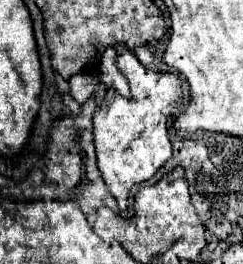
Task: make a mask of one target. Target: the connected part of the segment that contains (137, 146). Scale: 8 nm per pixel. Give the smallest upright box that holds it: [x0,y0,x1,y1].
[94,50,182,210]

